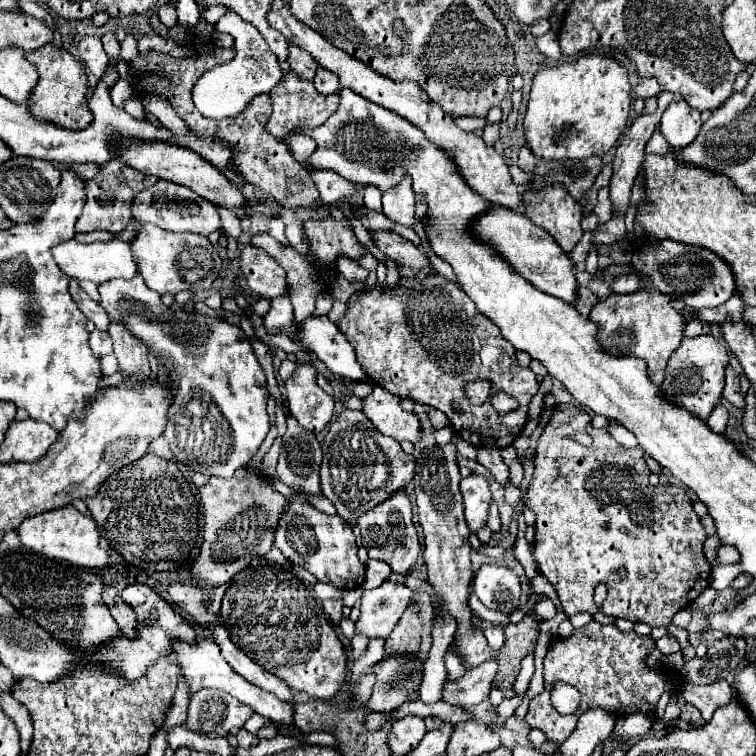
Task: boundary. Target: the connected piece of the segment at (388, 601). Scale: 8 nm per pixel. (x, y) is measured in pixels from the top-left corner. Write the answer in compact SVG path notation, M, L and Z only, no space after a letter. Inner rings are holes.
M385 580L379 588L363 592L361 616L355 622L355 632L369 640L385 640L393 632L411 598L413 592L401 582L393 580Z

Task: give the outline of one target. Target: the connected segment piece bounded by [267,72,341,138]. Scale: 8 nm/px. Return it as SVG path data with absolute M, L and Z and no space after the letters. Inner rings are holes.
M289 72L273 90L271 90L271 100L273 100L273 114L271 114L271 120L267 124L267 130L277 136L277 138L283 138L289 130L293 128L317 128L321 126L339 106L339 100L341 96L339 94L329 94L329 96L323 96L323 94L317 94L313 82L309 80L301 80L297 78L297 74Z

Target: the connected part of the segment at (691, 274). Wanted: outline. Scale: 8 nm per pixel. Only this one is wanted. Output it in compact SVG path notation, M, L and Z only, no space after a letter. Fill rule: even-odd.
M665 238L659 242L659 246L645 246L643 250L635 252L633 266L645 278L649 278L653 288L671 296L673 304L681 302L691 310L719 306L737 294L731 266L723 258L717 258L717 254L711 254L711 250L705 250L701 246L689 246Z

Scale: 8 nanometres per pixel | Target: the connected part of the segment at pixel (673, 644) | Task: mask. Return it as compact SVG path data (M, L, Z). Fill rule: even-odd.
M663 636L657 640L657 650L667 656L667 654L673 654L673 652L679 652L679 642L673 638L673 636Z

